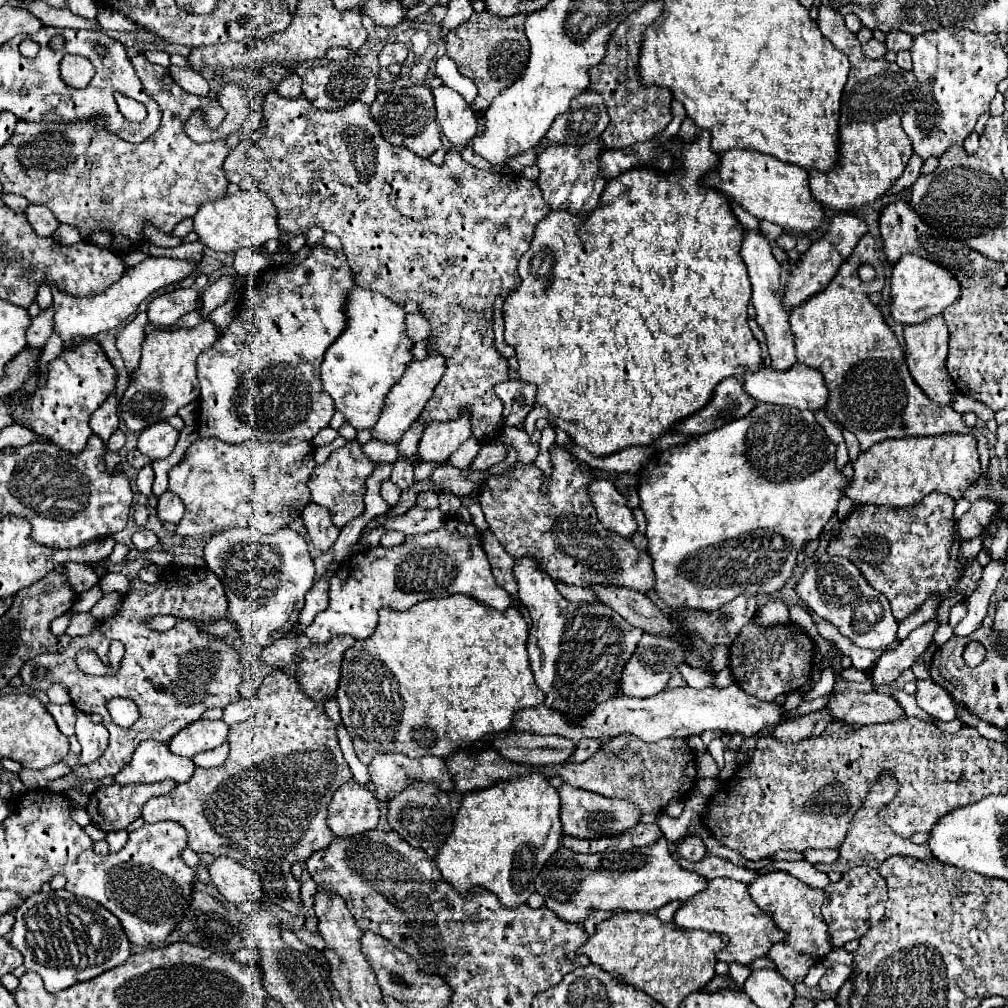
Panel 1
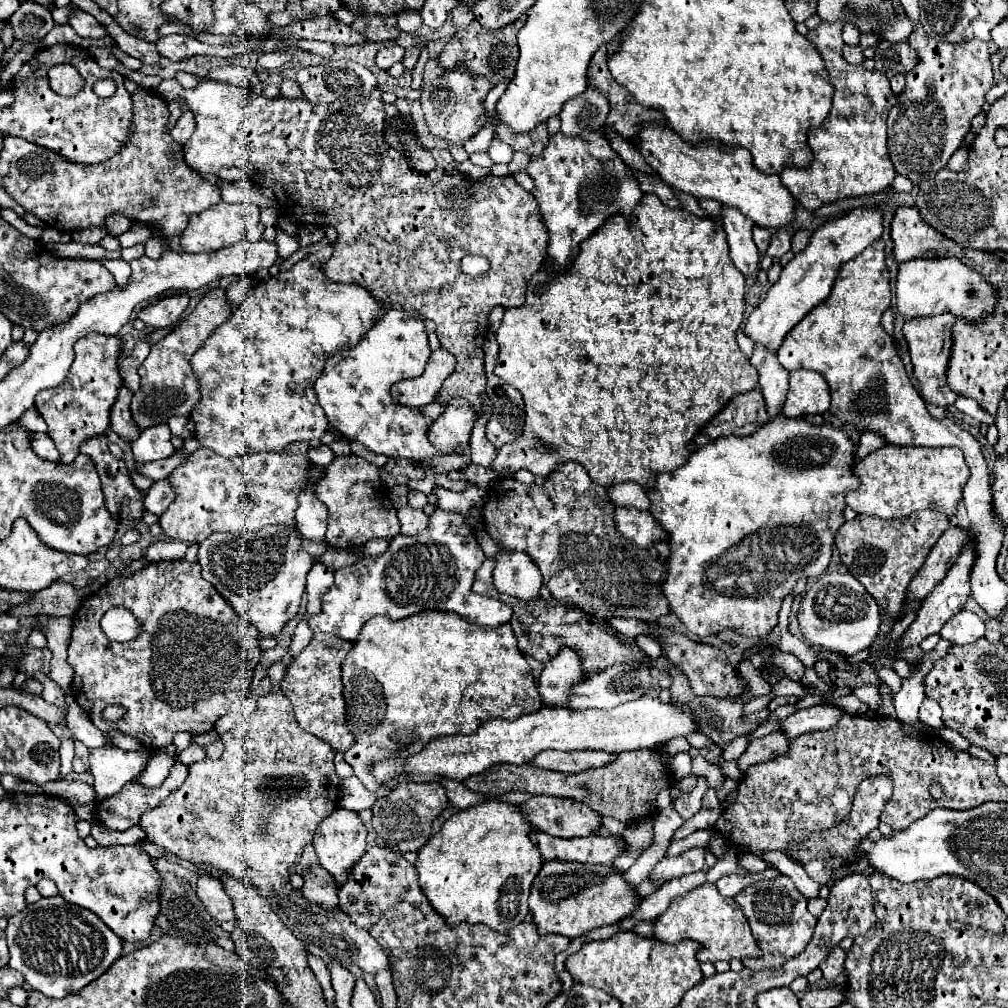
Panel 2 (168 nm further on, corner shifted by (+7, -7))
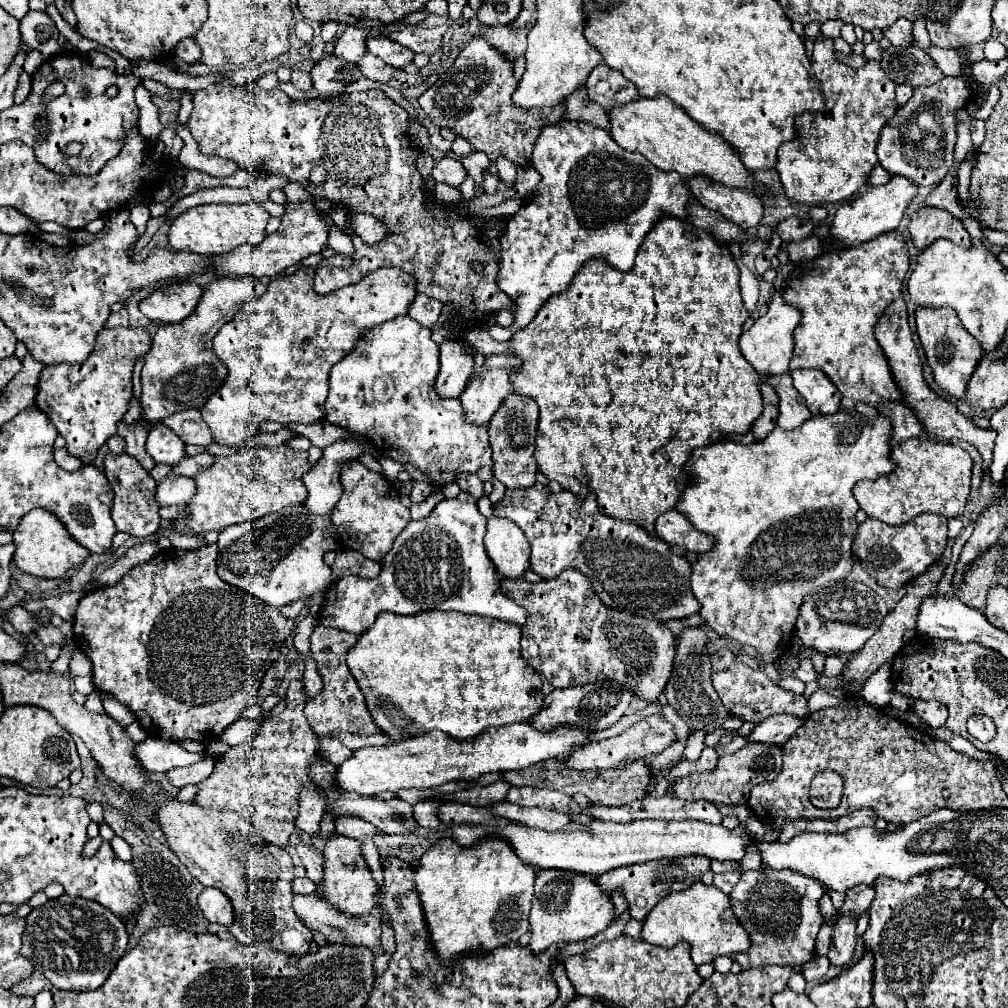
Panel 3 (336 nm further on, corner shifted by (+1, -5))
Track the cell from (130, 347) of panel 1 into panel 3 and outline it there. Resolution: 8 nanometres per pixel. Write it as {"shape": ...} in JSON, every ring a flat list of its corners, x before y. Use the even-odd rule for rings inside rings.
{"shape":[[138,419,134,423,124,423,124,421,118,423,118,437,126,441,126,453,138,459,144,469,152,469,156,463,144,449,146,435,148,435,148,423,144,419]]}

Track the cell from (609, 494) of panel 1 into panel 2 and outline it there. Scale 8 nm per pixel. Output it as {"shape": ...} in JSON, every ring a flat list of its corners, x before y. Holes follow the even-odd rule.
{"shape":[[618,507,614,515,618,531,638,547,650,547,656,541,668,541,666,531,650,511,638,511,636,507]]}

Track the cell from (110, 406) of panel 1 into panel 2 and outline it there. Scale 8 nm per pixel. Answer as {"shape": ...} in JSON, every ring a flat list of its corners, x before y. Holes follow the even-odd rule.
{"shape":[[102,435,102,437,94,437,94,439,88,439,88,441,84,441,82,443,82,447,80,447,80,453,84,453,84,455,88,455,92,461,94,461,94,465,96,465,96,471,98,471,98,475,100,475,100,479,102,479,102,491,104,491,104,503,106,503,106,509,110,511,110,515,116,519,116,521,126,521,130,527,136,527,136,523,138,521,142,521,142,517,144,517,144,493,132,483,132,479,130,479,130,475,128,475,128,467,126,467,126,463,124,461,120,461,120,459,116,459,110,451,108,451,108,439,106,439,106,435]]}

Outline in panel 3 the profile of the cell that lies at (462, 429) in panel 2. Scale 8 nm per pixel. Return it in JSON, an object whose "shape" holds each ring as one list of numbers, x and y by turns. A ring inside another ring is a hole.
{"shape":[[490,355,482,367,480,377,476,377,460,397,464,407,464,419,476,425,488,425,506,395,512,393,508,379,510,369,520,361,514,355]]}

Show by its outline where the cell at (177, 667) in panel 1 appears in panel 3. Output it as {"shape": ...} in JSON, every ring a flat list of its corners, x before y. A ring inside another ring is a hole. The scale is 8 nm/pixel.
{"shape":[[206,545,194,551,182,551,182,549,166,549,160,551,152,561,136,565,120,583,112,585,112,587,100,587,96,591,86,593,80,599,78,605,78,619,74,619,74,641,76,647,80,651,86,653,86,657,92,661,92,681,96,691,106,693,110,697,114,697,116,701,120,701,122,705,126,705,136,721,140,723,140,727,156,739,166,739,166,741,182,741,182,739,194,739,200,743,206,741,214,741,218,739,218,735,236,719,243,718,242,715,260,716,261,706,257,701,258,687,262,683,262,677,266,673,266,669,280,657,280,647,284,645,284,641,290,637,292,629,294,629,294,621,296,615,300,613,302,607,308,605,308,599,290,603,286,607,274,609,268,607,264,603,260,603,256,597,248,595,246,591,240,591,238,587,232,587,228,583,224,583,218,575,216,575,216,545]]}

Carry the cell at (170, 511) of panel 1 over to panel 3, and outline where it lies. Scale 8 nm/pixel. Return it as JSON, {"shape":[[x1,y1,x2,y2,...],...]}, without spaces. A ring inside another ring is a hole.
{"shape":[[170,473,162,483,156,487,156,501,160,507,170,505,186,505,196,493,196,483,190,477,180,477]]}

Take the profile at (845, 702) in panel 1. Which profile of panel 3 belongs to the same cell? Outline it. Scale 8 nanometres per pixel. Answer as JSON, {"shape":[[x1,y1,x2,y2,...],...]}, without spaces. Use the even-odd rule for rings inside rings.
{"shape":[[772,715,764,719,758,727,754,727,748,739,756,743,784,745,802,725,804,725,804,719,796,719,794,715]]}

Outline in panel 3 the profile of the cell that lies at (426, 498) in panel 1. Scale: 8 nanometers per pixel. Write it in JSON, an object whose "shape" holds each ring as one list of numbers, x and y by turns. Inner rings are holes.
{"shape":[[414,481,414,487,412,487,412,493,410,493,410,499,412,503,422,503,426,501,426,497,432,493,432,487,424,481]]}

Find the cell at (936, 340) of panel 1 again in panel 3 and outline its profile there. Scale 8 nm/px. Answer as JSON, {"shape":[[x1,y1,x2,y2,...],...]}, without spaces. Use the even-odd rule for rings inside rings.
{"shape":[[918,307,916,309,916,333,924,347,928,365,932,367,936,385,954,399,962,399,966,393,966,383,974,373,978,359,982,357,982,347,964,331,960,317,950,307]]}

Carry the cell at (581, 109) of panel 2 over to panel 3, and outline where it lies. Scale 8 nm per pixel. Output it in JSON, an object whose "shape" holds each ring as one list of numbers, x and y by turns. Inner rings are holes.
{"shape":[[600,63,590,73,586,91,588,91,588,99,602,105,606,111,640,99,636,85,626,81,620,71,610,69,606,63]]}

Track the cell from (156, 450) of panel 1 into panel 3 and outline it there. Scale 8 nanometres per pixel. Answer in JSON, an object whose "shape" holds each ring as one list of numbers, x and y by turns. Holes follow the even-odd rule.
{"shape":[[158,423,150,429,146,451,156,463,178,463,184,457,184,441,164,423]]}

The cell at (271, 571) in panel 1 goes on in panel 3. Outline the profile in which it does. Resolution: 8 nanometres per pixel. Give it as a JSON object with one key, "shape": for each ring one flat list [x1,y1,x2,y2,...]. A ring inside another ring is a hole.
{"shape":[[304,505,286,507,276,515,266,515,252,523,230,525,220,531,216,545,218,545,218,559,216,559,218,577,230,585,238,585,240,589,256,595,262,603,270,607,284,607,288,603,310,597,316,591,326,591,334,581,332,571,322,557,326,551,338,549,336,529,332,527,330,517,312,515,304,509]]}

